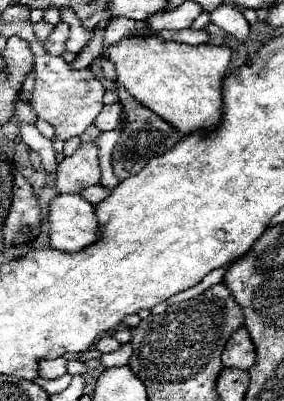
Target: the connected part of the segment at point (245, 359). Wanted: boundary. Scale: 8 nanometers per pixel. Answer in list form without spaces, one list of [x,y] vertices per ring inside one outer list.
[[[239,328],[239,332],[235,332],[225,350],[223,350],[223,364],[227,368],[239,368],[239,370],[249,370],[253,364],[257,362],[255,358],[255,346],[253,340],[249,336],[249,332],[245,328]]]

